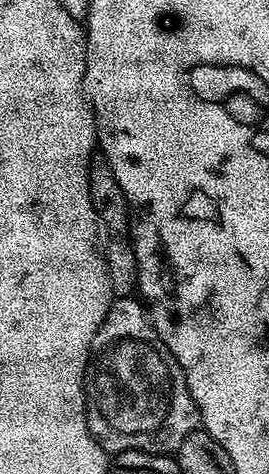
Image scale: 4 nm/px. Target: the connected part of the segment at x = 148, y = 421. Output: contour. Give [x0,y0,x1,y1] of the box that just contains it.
[85,296,201,456]

